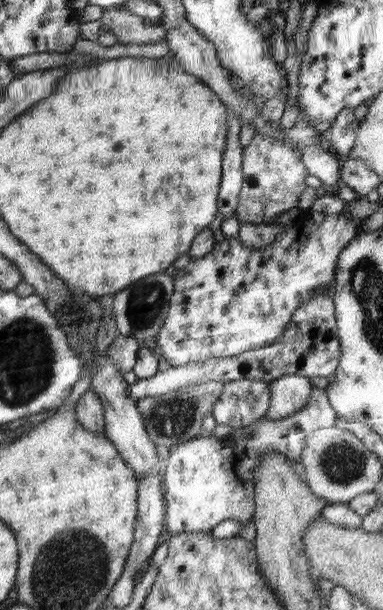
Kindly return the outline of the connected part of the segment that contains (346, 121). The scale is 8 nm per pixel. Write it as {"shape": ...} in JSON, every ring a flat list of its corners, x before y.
{"shape":[[342,109,325,132,330,141,330,149,343,158,353,148,358,126,359,121,354,116,354,110]]}

